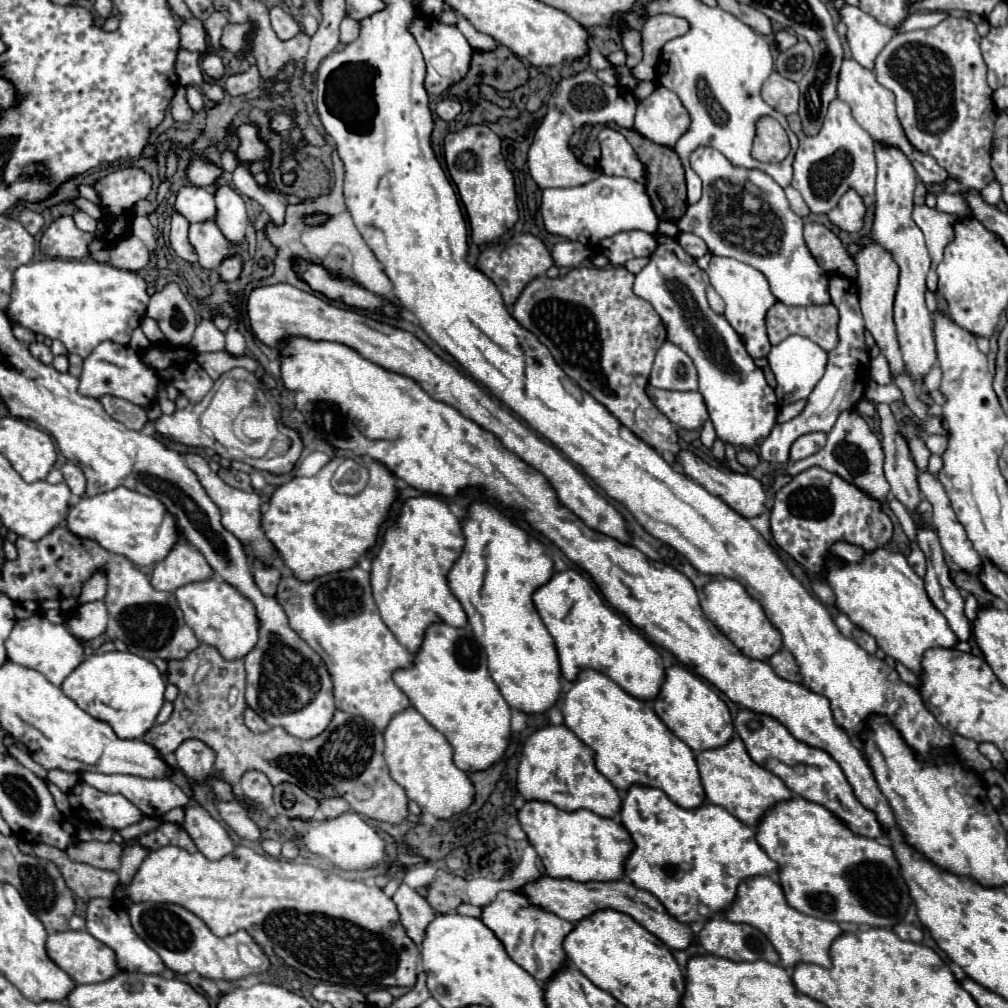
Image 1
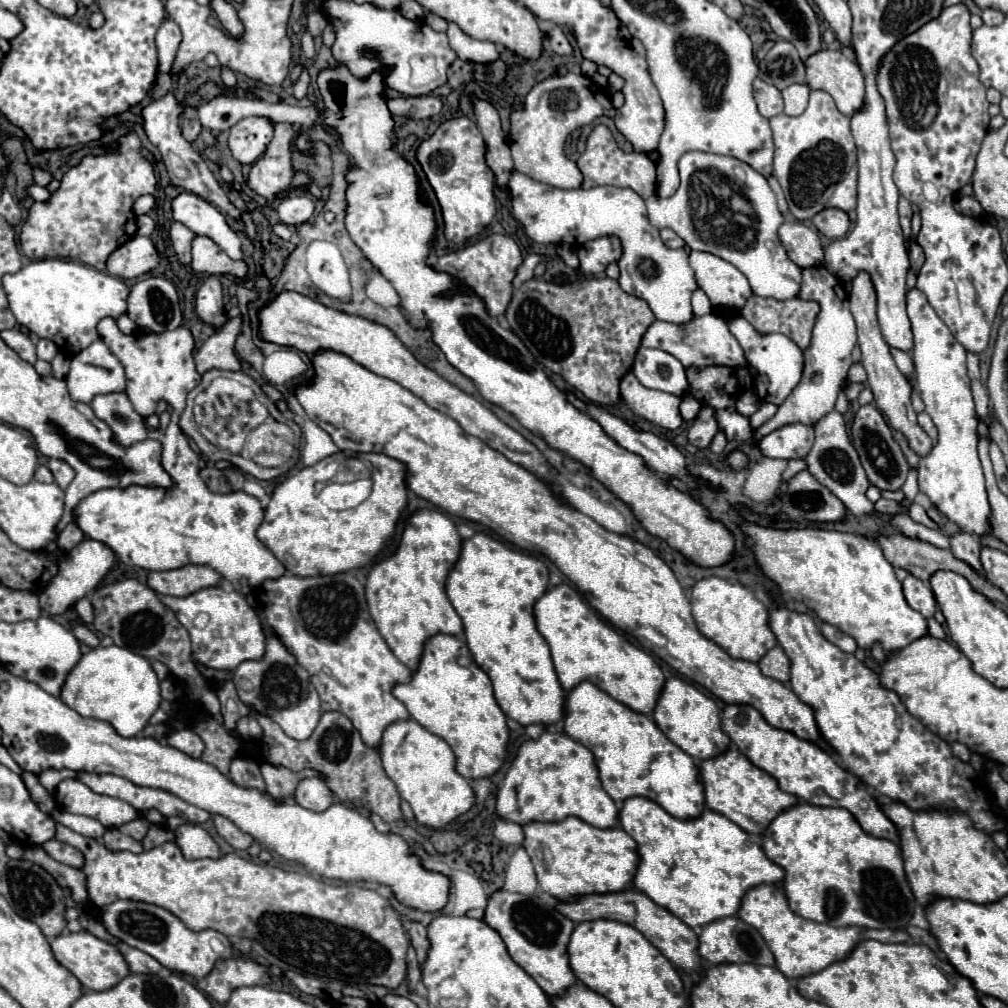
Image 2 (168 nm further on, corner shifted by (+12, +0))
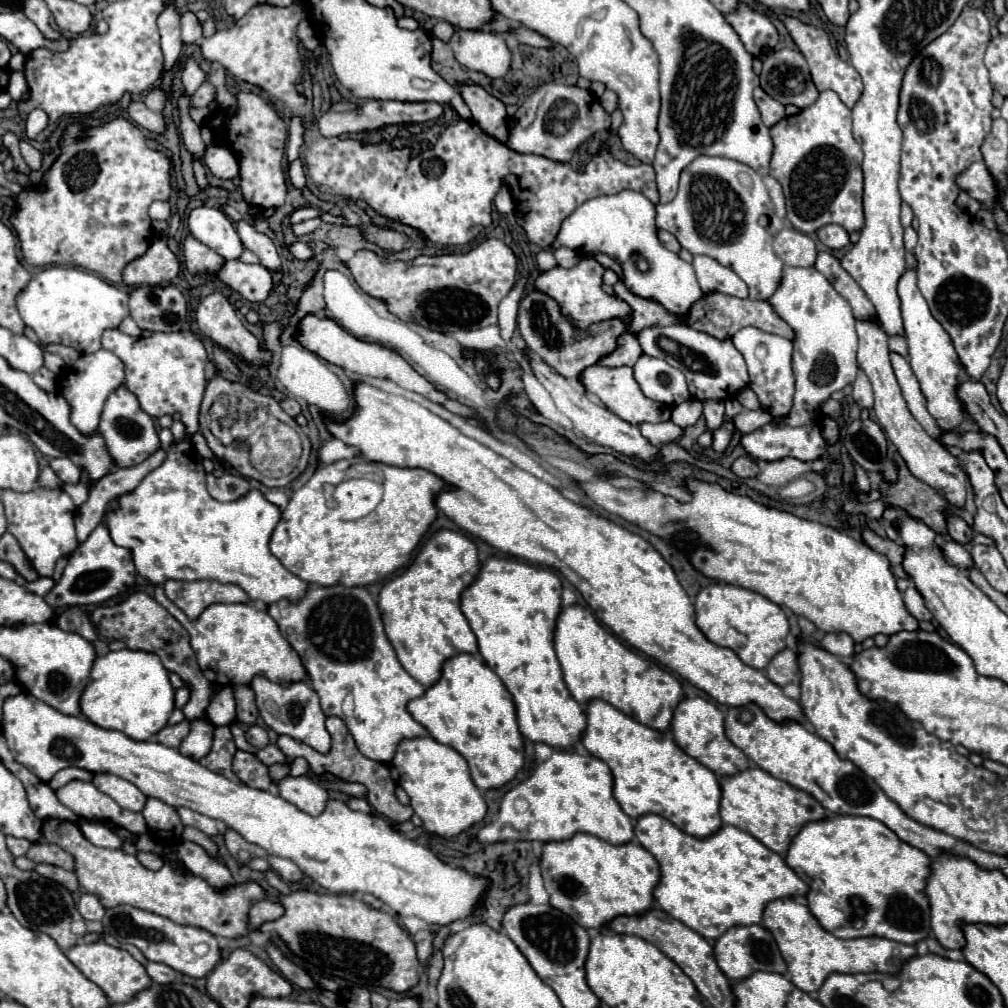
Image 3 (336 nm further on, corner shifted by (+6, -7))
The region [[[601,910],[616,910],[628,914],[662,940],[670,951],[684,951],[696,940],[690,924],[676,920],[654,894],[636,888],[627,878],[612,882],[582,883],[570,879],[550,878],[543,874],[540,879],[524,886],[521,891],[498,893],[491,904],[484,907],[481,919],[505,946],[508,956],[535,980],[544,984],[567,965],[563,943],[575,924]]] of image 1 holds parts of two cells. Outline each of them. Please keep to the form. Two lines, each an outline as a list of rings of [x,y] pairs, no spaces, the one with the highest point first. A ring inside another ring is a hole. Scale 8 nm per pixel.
[[[543,874],[540,879],[524,886],[521,894],[524,894],[528,901],[535,906],[540,906],[573,924],[580,922],[587,916],[591,916],[594,912],[601,912],[601,910],[616,910],[628,914],[638,924],[654,934],[656,938],[662,940],[664,945],[670,948],[670,951],[684,951],[696,940],[690,924],[676,920],[654,894],[636,888],[627,878],[612,882],[592,881],[582,883],[570,879],[550,878],[550,876]]]
[[[521,891],[498,893],[491,904],[484,907],[481,919],[505,946],[508,956],[538,982],[543,984],[549,982],[559,970],[563,970],[567,965],[563,943],[575,924],[559,918],[540,906],[535,906],[524,894],[521,894]]]

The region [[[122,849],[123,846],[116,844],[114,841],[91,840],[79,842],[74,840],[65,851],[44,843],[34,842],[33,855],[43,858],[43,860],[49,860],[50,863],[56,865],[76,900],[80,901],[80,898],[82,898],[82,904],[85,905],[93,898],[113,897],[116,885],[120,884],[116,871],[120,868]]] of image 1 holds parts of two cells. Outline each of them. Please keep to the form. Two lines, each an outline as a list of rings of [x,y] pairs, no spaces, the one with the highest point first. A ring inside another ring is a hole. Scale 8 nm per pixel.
[[[74,840],[66,848],[68,858],[102,870],[117,871],[120,868],[123,846],[114,841],[101,842],[96,840],[79,842]]]
[[[34,842],[33,855],[56,865],[76,900],[86,904],[93,898],[112,898],[119,878],[115,871],[94,868],[68,858],[64,850],[44,843]]]

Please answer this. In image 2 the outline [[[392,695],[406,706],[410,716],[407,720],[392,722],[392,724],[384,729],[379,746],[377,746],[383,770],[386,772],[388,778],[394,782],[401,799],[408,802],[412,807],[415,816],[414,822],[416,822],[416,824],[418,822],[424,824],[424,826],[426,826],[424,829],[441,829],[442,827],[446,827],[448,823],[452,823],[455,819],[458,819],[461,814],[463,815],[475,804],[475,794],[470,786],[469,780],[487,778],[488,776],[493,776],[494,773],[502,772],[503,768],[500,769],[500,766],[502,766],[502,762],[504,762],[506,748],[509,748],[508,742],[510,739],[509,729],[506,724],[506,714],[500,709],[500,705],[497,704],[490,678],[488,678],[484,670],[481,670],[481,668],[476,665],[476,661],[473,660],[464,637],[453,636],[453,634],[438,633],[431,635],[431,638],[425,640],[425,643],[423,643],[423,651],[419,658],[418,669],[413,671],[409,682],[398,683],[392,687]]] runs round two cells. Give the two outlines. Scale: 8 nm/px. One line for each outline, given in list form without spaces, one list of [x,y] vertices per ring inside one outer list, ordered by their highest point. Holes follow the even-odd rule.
[[[439,633],[431,635],[423,643],[418,669],[413,671],[409,682],[398,683],[392,687],[392,695],[406,706],[410,718],[448,743],[454,752],[456,772],[463,778],[469,781],[502,772],[503,768],[500,769],[500,766],[504,762],[510,739],[507,717],[497,704],[490,678],[476,665],[463,636]]]
[[[413,718],[388,725],[377,749],[384,772],[394,782],[401,799],[412,807],[414,822],[424,824],[424,829],[446,827],[475,804],[469,781],[456,772],[452,748]]]

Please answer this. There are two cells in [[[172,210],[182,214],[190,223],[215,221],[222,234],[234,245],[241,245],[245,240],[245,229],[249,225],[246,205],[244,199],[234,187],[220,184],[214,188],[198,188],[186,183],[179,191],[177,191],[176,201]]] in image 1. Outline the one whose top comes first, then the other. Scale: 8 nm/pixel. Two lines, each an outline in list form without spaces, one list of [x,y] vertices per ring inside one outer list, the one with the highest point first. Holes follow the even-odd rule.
[[[186,183],[177,191],[172,210],[182,214],[190,223],[215,221],[217,209],[214,190]]]
[[[220,184],[214,188],[217,215],[215,223],[222,234],[234,245],[245,240],[245,229],[249,225],[244,199],[234,187]]]

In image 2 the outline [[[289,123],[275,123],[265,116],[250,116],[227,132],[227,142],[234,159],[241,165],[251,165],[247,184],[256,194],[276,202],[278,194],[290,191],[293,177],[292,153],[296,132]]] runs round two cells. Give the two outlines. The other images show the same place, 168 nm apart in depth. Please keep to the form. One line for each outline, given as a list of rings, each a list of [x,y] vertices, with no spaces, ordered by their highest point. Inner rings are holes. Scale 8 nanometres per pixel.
[[[250,116],[227,132],[227,142],[234,159],[241,165],[254,165],[266,152],[274,137],[275,122],[265,116]]]
[[[275,123],[268,149],[252,165],[247,184],[256,194],[276,202],[278,194],[290,191],[293,177],[292,153],[296,132],[289,123]]]

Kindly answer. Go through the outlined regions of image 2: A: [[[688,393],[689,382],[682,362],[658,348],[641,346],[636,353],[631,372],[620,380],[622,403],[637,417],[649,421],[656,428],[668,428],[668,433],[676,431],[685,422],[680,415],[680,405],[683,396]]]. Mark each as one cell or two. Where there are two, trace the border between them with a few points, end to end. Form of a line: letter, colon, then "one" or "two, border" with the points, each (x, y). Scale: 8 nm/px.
A: two, border (631, 370), (631, 373), (647, 387), (667, 391), (682, 397)

